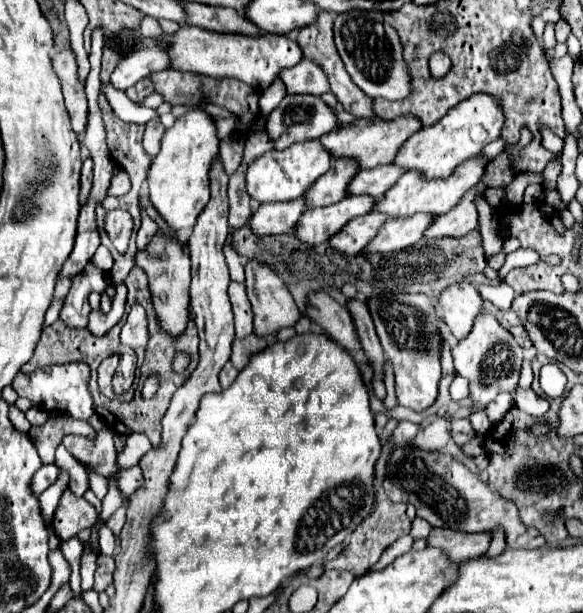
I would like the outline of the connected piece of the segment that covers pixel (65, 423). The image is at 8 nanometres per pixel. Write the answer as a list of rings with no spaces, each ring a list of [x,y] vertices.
[[[70,416],[48,418],[46,424],[32,426],[28,434],[34,440],[34,446],[36,446],[38,454],[40,454],[40,458],[42,458],[42,462],[44,464],[54,464],[54,452],[58,448],[58,442],[68,432],[88,436],[89,438],[94,438],[94,434],[96,434],[96,430],[90,428],[86,420],[74,420]]]

